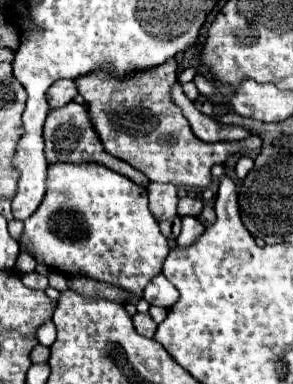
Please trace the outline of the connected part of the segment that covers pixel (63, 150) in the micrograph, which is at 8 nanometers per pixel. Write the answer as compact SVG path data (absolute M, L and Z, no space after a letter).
M69 102L67 106L63 108L57 108L57 110L49 110L49 116L47 116L47 122L45 122L45 130L43 130L43 136L45 136L45 154L47 154L47 160L49 164L53 162L71 162L71 164L81 164L81 162L97 162L97 164L103 164L107 168L111 168L113 172L117 174L123 174L127 176L129 180L133 180L135 184L141 184L141 186L147 186L149 180L139 172L135 170L133 166L129 166L127 162L111 156L105 152L95 128L93 128L93 122L89 118L89 110L85 104L79 104L79 102Z

